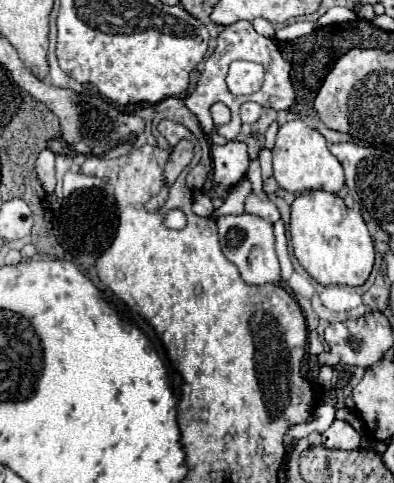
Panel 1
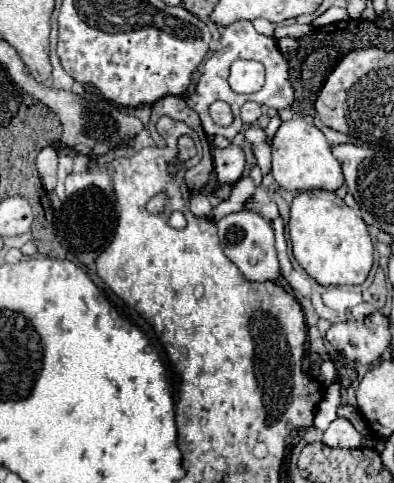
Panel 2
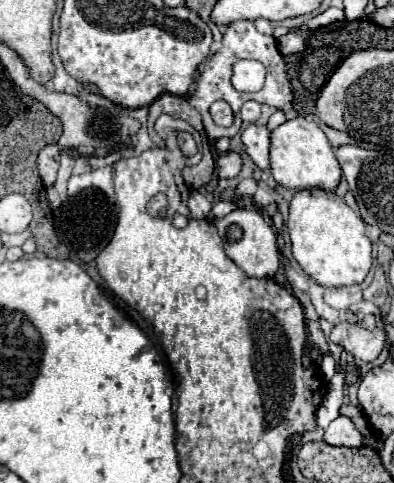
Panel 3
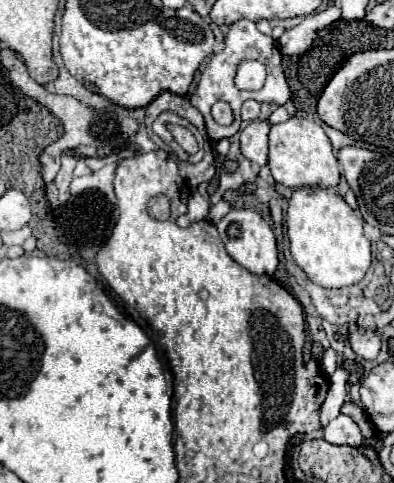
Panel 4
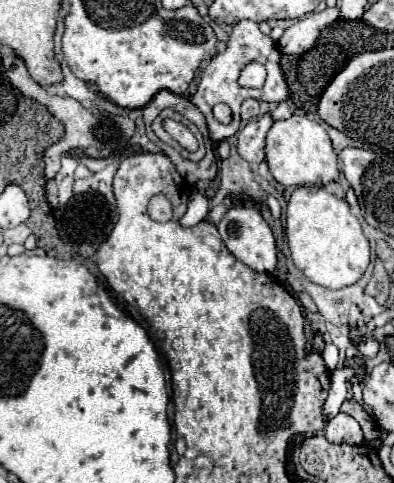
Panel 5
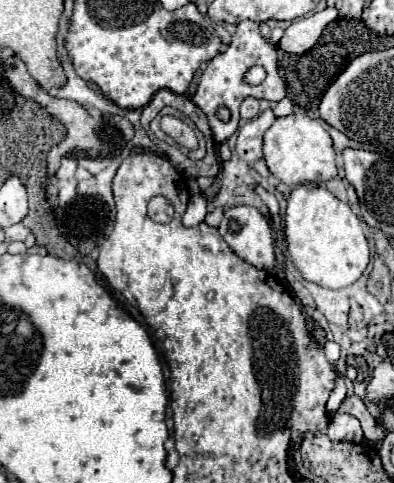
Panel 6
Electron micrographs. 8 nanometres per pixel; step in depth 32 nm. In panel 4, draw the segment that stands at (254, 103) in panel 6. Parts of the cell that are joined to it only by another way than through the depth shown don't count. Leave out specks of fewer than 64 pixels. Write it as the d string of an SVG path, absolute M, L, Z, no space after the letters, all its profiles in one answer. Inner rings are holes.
M246 100L242 106L242 120L252 122L260 116L260 104L256 100Z

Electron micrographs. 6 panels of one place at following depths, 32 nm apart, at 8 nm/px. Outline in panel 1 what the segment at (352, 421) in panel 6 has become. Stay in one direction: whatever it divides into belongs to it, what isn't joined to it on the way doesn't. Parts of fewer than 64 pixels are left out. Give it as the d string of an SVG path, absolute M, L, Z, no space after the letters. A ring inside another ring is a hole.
M334 420L322 434L322 446L330 450L356 450L360 446L360 434L346 422Z

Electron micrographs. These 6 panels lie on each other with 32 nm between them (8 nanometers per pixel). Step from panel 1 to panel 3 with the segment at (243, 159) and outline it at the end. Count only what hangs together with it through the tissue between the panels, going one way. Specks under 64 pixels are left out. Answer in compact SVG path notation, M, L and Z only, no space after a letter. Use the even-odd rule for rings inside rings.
M236 150L216 152L216 170L218 178L236 178L242 170L242 156Z

